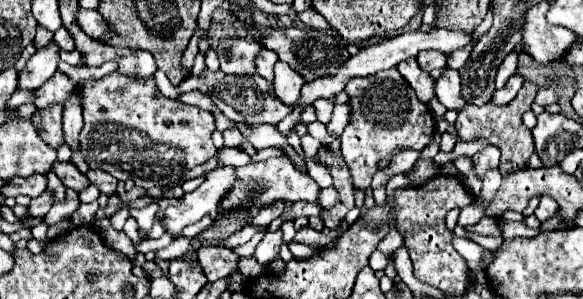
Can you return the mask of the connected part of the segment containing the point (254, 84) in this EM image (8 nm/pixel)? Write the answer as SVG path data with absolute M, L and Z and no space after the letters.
M205 68L199 76L189 76L183 82L183 92L199 90L211 98L211 102L233 122L249 122L249 124L277 124L287 114L291 114L291 108L273 100L273 92L269 92L271 82L261 78L259 74L241 76L241 74L225 74L225 72L211 72Z

